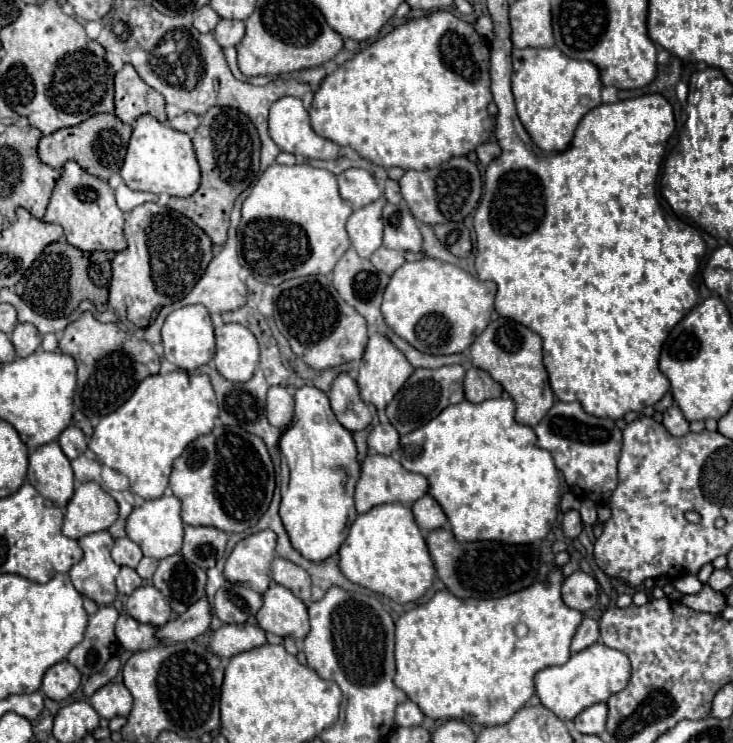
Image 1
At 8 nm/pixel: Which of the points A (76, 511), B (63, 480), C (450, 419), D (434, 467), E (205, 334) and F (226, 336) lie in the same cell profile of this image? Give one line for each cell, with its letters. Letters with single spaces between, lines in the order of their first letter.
A
B
C D
E
F

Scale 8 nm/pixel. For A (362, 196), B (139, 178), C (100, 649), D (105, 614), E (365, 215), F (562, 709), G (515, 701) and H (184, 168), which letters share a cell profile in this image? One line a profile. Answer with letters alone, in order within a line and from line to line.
A
B H
C D
E
F
G

